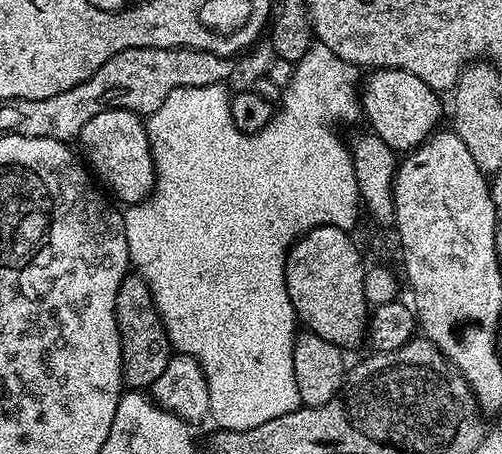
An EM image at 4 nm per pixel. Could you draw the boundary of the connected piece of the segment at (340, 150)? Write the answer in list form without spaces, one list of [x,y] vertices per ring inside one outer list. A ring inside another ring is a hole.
[[[313,43],[310,48],[306,51],[306,55],[302,55],[300,61],[295,62],[292,70],[292,77],[289,79],[287,85],[283,86],[283,97],[281,98],[278,108],[273,112],[270,123],[266,123],[266,127],[262,127],[257,133],[244,133],[234,123],[232,118],[232,107],[231,104],[226,100],[226,93],[224,97],[223,84],[219,85],[207,85],[206,87],[178,87],[174,91],[170,91],[170,95],[166,95],[166,103],[162,103],[162,107],[158,107],[158,111],[154,111],[146,121],[147,133],[149,143],[152,148],[152,158],[155,161],[155,188],[152,190],[150,196],[140,202],[140,204],[129,204],[127,208],[123,210],[124,215],[124,230],[126,231],[126,243],[128,244],[128,259],[131,268],[135,272],[139,273],[140,278],[148,284],[150,291],[152,292],[152,298],[156,304],[156,310],[160,312],[160,318],[164,324],[164,330],[168,333],[168,342],[172,344],[173,350],[176,353],[185,353],[187,357],[193,357],[198,359],[198,363],[202,367],[202,371],[206,375],[206,383],[210,387],[210,417],[211,420],[216,420],[215,423],[219,428],[222,429],[249,429],[250,427],[258,427],[262,423],[270,423],[270,419],[278,419],[278,415],[286,415],[290,411],[301,408],[302,402],[298,395],[298,387],[296,386],[296,380],[294,379],[294,343],[298,336],[298,318],[294,307],[292,306],[292,300],[288,294],[288,288],[286,287],[286,275],[284,274],[284,268],[288,262],[288,250],[300,240],[304,234],[309,233],[312,229],[317,229],[319,225],[333,225],[339,229],[347,229],[349,231],[355,230],[356,216],[362,213],[360,192],[358,191],[358,183],[356,182],[356,176],[354,175],[354,163],[352,162],[352,155],[347,144],[344,145],[340,142],[340,137],[335,133],[332,128],[335,127],[339,121],[356,121],[361,120],[362,117],[362,97],[358,90],[362,85],[362,73],[357,66],[351,65],[350,63],[343,61],[334,55],[334,51],[330,51],[330,47],[319,43]]]

